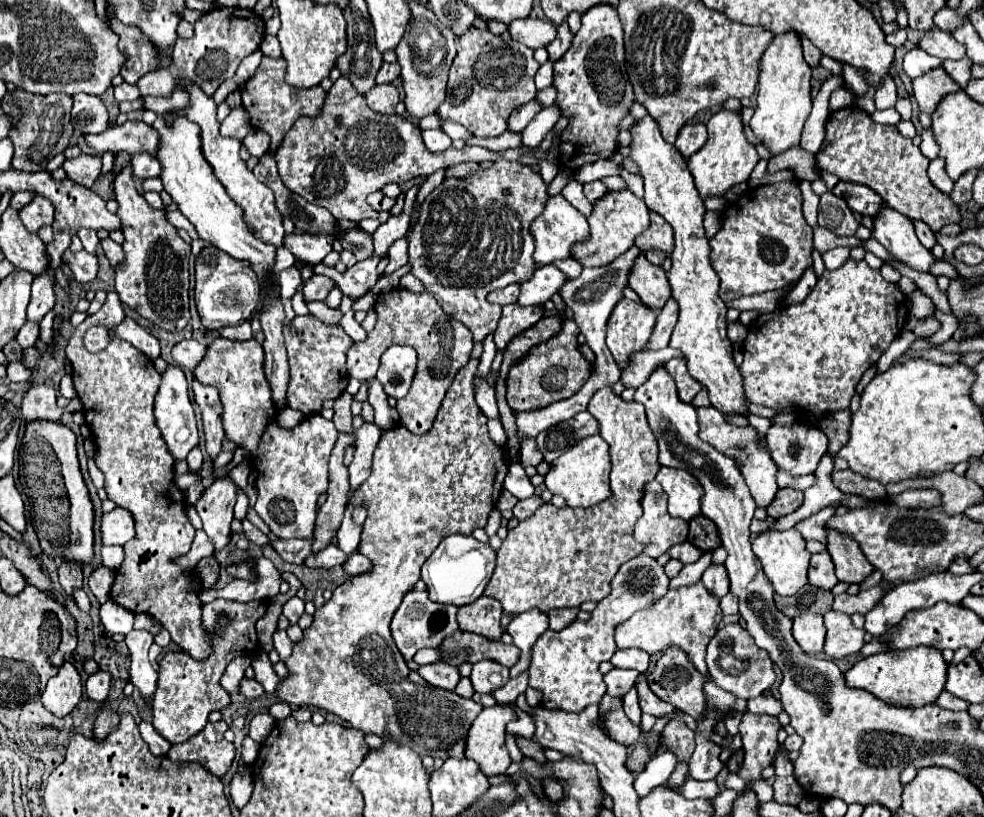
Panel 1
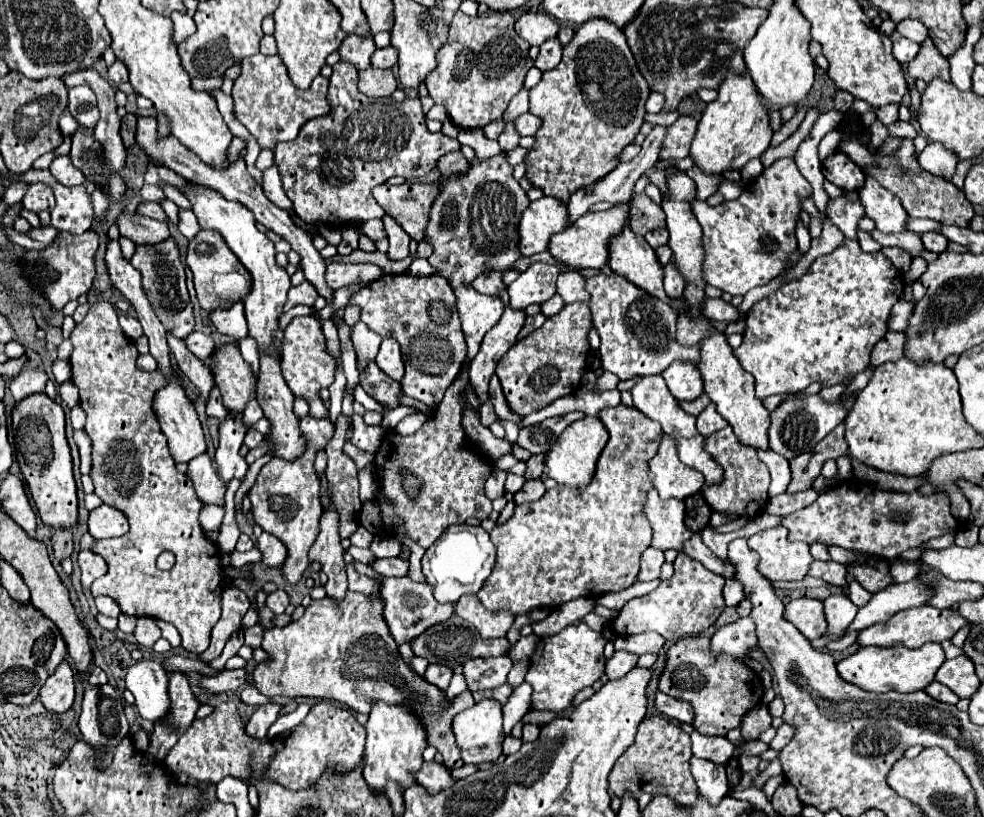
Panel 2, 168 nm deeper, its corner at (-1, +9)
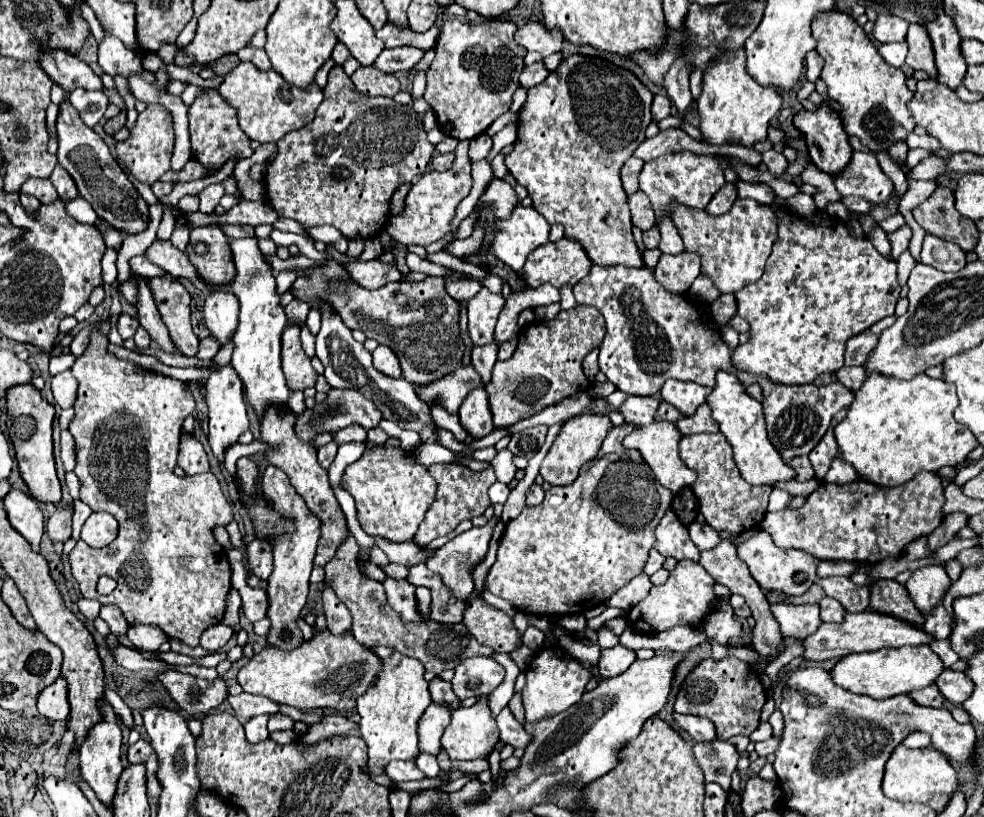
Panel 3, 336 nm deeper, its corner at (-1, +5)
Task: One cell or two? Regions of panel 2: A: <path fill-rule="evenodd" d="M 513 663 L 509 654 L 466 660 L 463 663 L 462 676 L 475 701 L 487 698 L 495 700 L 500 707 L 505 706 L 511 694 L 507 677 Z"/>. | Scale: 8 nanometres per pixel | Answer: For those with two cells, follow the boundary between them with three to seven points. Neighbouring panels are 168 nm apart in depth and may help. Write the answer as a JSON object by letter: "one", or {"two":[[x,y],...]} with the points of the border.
{"A":{"two":[[506,683],[488,689],[475,690],[472,693]]}}

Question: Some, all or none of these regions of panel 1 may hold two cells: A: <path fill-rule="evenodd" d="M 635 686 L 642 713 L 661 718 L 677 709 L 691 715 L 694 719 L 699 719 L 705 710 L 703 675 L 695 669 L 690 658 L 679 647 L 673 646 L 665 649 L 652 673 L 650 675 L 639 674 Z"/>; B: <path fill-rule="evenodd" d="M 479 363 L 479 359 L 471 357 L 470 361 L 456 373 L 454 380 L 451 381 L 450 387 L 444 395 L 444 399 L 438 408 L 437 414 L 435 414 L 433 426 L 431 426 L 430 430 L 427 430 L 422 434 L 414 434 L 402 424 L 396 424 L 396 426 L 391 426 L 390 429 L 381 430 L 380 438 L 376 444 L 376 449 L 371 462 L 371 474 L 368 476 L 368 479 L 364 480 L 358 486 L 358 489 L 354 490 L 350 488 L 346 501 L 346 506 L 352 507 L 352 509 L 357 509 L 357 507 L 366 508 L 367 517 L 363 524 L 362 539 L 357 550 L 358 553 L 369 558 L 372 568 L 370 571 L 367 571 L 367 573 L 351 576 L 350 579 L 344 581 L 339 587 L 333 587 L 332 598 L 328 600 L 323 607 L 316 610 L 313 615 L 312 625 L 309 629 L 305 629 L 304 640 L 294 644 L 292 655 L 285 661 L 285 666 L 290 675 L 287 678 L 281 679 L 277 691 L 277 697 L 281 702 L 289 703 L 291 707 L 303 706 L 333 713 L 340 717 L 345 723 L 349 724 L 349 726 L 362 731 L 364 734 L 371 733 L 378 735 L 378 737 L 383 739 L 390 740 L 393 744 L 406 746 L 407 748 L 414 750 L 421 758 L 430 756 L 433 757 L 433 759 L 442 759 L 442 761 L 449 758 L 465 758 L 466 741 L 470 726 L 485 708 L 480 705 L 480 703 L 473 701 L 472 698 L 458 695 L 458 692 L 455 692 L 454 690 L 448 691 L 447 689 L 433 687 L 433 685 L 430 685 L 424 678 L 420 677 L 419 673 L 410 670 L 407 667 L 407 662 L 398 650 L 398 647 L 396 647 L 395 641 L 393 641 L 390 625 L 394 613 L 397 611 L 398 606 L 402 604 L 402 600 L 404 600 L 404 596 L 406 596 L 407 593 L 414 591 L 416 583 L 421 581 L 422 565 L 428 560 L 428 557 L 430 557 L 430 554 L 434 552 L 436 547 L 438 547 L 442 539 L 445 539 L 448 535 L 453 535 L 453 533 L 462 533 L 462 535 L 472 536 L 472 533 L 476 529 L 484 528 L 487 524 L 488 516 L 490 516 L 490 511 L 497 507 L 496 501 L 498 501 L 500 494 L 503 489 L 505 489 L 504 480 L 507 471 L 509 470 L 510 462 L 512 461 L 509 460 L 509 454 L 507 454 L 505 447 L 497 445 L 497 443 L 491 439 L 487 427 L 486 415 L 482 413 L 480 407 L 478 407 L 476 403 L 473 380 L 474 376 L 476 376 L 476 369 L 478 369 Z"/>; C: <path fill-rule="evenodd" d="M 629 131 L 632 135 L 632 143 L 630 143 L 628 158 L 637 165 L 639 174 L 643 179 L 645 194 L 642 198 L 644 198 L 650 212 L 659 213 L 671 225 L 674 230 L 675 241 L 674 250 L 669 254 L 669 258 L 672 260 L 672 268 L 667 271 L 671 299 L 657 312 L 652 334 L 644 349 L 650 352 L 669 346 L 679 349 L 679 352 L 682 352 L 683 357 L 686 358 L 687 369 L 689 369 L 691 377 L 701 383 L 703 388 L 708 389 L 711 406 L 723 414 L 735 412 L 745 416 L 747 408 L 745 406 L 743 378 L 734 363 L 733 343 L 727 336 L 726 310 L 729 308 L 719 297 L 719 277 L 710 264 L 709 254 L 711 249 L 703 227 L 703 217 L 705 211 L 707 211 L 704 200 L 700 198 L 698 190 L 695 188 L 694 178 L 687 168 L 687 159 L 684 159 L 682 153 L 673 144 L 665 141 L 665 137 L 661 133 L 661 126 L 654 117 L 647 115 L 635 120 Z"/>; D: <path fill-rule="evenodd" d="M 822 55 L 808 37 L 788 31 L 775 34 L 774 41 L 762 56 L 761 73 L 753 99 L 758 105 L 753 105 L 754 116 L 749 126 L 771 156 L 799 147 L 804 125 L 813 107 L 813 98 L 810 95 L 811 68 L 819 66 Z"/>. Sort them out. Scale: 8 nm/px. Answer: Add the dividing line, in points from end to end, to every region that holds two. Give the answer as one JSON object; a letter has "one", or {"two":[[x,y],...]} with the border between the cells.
{"A":{"two":[[647,675],[646,679],[649,688],[659,698],[669,702],[675,709]]},"B":"one","C":{"two":[[671,298],[677,304],[678,314],[670,333],[669,345]]},"D":{"two":[[799,34],[803,59],[811,67]]}}

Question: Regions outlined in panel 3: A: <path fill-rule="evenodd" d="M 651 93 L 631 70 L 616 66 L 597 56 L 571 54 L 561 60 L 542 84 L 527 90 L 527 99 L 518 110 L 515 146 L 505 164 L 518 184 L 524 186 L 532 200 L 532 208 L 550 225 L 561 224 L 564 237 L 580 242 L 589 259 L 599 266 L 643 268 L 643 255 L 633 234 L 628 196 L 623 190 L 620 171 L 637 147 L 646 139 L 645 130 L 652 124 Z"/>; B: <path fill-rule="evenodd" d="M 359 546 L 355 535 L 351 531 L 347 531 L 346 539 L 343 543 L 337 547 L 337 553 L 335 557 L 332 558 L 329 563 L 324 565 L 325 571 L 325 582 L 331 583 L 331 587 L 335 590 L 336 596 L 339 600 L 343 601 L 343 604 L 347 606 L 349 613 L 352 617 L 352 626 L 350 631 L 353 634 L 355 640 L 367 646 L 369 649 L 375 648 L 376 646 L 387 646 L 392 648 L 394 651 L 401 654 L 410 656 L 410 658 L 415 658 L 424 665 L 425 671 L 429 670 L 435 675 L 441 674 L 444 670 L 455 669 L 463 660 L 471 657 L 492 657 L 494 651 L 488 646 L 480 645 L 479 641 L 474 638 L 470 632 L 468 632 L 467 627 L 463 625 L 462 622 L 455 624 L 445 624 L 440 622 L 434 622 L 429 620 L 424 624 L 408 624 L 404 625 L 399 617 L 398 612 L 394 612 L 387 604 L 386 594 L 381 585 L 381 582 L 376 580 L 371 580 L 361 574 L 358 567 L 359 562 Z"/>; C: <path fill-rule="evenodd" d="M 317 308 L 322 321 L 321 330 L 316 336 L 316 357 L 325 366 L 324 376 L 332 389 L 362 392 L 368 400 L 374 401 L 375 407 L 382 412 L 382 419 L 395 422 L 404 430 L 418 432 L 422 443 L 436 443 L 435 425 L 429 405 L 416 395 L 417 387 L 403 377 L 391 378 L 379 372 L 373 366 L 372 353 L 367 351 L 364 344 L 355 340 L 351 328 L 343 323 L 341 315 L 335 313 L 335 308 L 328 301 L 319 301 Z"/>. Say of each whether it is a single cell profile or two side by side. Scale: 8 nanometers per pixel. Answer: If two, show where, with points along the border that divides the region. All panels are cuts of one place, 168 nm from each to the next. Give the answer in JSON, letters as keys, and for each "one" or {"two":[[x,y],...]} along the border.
{"A":"one","B":"one","C":"one"}

